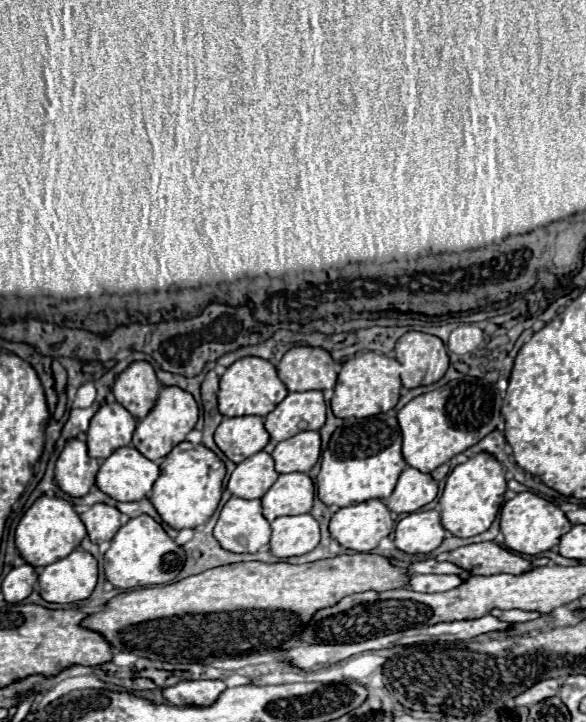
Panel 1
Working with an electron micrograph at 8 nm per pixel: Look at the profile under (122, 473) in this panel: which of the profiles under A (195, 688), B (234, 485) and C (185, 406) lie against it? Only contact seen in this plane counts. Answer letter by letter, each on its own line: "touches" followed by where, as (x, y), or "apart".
A: apart
B: apart
C: touches (143, 455)

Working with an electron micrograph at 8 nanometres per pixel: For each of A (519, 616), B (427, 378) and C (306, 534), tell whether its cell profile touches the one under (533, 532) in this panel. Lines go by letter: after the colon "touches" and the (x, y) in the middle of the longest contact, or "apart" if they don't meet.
A: apart
B: apart
C: apart

